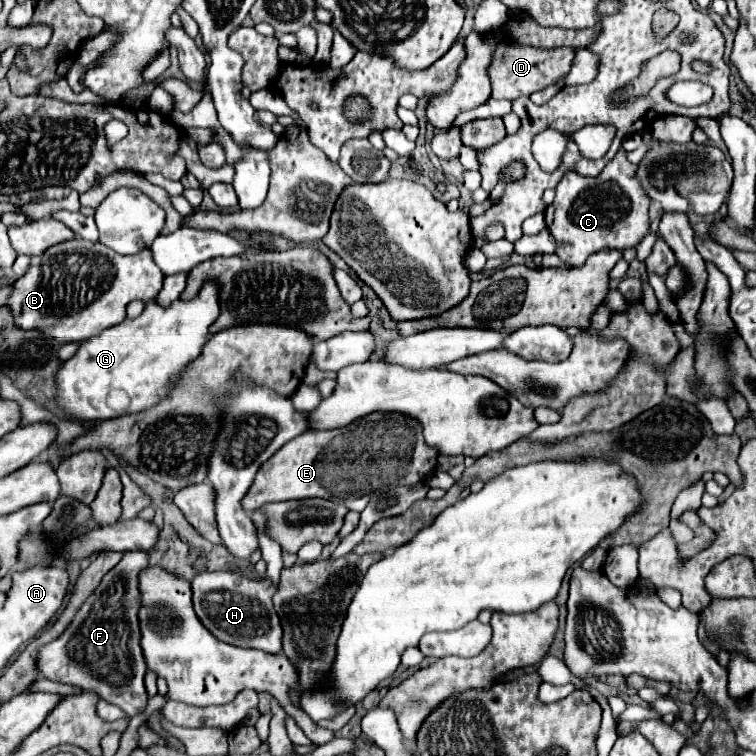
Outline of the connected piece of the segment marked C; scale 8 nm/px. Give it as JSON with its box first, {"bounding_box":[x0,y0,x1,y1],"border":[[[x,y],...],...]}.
{"bounding_box":[546,149,650,267],"border":[[[620,149],[616,157],[604,167],[598,177],[582,177],[578,173],[566,173],[556,187],[556,199],[546,207],[546,225],[556,239],[556,255],[570,267],[580,267],[588,255],[600,249],[630,249],[636,247],[648,233],[648,205],[650,199],[636,177],[638,165],[626,159],[626,151]]]}

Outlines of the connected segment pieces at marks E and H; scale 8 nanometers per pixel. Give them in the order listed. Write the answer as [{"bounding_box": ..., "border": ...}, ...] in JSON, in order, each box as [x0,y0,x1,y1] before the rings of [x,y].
[{"bounding_box":[242,413,438,513],"border":[[[370,413],[366,417],[352,421],[350,425],[342,429],[330,429],[330,431],[310,429],[304,435],[296,437],[294,441],[286,443],[276,455],[272,455],[260,467],[254,479],[254,485],[242,499],[242,505],[250,513],[274,501],[322,497],[322,499],[332,499],[332,501],[344,499],[344,505],[348,509],[360,513],[366,507],[370,493],[384,485],[390,485],[390,477],[392,477],[392,485],[414,485],[418,481],[430,479],[438,463],[436,459],[438,459],[438,449],[426,445],[422,437],[422,423],[418,419],[402,415],[402,413]]]},{"bounding_box":[192,571,282,653],"border":[[[214,571],[214,573],[200,573],[192,581],[192,603],[198,619],[202,625],[222,643],[236,645],[236,647],[250,647],[262,649],[266,653],[282,653],[282,625],[280,617],[272,605],[272,595],[278,587],[266,579],[248,579],[232,571]]]}]

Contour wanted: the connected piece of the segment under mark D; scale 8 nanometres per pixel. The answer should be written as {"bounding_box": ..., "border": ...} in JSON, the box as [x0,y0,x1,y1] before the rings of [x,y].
{"bounding_box":[488,41,576,101],"border":[[[498,41],[488,69],[490,83],[492,83],[492,97],[514,101],[518,97],[530,97],[534,91],[540,91],[548,85],[562,81],[562,77],[566,77],[566,73],[570,71],[570,61],[574,59],[574,53],[576,51],[570,47],[536,49],[536,47]]]}

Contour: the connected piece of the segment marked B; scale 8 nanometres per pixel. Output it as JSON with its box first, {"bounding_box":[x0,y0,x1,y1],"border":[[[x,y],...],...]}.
{"bounding_box":[8,239,164,343],"border":[[[72,239],[48,249],[28,273],[20,277],[8,297],[14,321],[22,329],[44,329],[60,343],[80,343],[126,319],[126,305],[134,299],[152,301],[162,289],[164,275],[154,265],[150,249],[136,255],[114,253],[102,243]]]}

